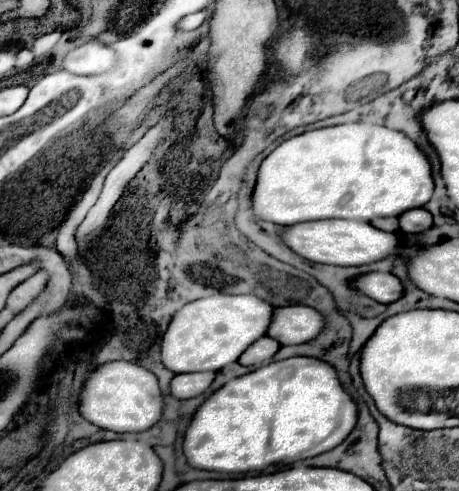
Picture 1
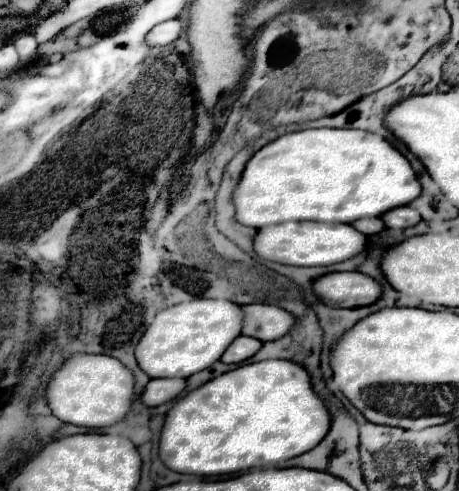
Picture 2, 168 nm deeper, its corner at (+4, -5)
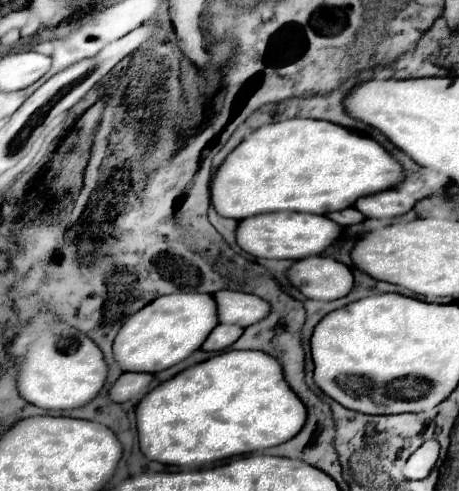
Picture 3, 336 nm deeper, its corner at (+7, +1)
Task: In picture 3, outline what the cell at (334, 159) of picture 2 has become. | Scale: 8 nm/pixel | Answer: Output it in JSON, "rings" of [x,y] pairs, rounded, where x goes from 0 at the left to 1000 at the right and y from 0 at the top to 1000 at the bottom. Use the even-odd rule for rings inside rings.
{"rings":[[[630,242],[630,246],[586,251],[586,255],[573,255],[573,259],[556,263],[551,271],[542,271],[542,275],[490,320],[490,328],[481,332],[481,340],[473,344],[473,352],[468,352],[464,365],[460,365],[460,413],[464,413],[468,430],[473,430],[481,442],[503,442],[503,446],[516,446],[516,450],[525,450],[529,442],[551,442],[551,438],[586,434],[586,430],[660,430],[660,434],[708,438],[708,434],[721,434],[721,430],[743,430],[743,426],[765,422],[769,409],[778,409],[778,401],[791,401],[795,393],[821,393],[821,389],[830,389],[830,385],[861,381],[874,365],[878,365],[878,344],[874,344],[874,336],[869,336],[817,283],[778,275],[778,271],[769,271],[769,267],[743,259],[743,255],[712,251],[712,246],[691,246],[691,242]]]}

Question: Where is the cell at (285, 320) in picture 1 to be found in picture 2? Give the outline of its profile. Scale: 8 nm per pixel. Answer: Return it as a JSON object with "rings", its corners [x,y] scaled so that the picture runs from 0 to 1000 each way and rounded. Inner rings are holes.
{"rings":[[[532,621],[527,682],[558,686],[566,695],[601,695],[636,674],[645,646],[601,621]]]}

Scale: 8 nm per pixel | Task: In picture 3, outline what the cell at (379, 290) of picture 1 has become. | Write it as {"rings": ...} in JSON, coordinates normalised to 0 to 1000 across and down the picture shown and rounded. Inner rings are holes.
{"rings":[[[704,519],[643,532],[625,548],[625,568],[664,605],[695,613],[752,605],[769,589],[769,560],[760,544]]]}

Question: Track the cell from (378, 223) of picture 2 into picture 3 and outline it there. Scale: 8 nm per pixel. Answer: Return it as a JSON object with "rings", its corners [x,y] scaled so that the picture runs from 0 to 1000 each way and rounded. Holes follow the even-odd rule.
{"rings":[[[760,422],[760,426],[752,426],[752,430],[725,430],[725,434],[717,434],[712,442],[725,446],[730,454],[739,454],[743,462],[778,458],[778,454],[786,454],[786,450],[795,446],[795,442],[791,442],[778,426],[769,426],[769,422]]]}

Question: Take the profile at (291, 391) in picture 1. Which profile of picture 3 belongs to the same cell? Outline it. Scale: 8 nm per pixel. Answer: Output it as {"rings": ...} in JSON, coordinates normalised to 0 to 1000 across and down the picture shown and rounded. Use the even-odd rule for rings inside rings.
{"rings":[[[490,715],[455,727],[451,735],[425,739],[373,772],[333,788],[294,829],[298,886],[307,923],[355,947],[386,951],[442,951],[490,931],[547,923],[560,914],[586,914],[630,898],[647,878],[660,874],[669,833],[651,809],[634,796],[617,772],[608,735],[569,715]]]}

